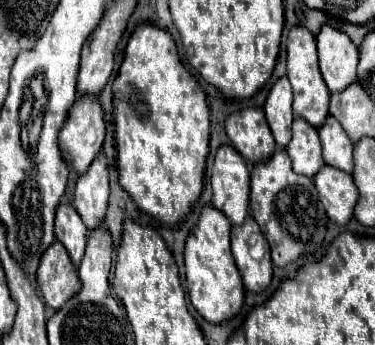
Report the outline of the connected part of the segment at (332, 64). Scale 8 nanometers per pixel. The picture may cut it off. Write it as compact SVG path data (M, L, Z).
M323 26L317 36L319 66L329 92L343 92L343 88L357 82L359 50L347 34Z

